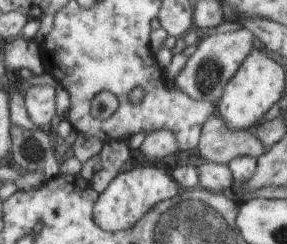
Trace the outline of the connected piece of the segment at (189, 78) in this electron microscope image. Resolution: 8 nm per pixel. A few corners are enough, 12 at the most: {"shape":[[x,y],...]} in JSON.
{"shape":[[240,30],[200,41],[174,83],[217,106],[251,54]]}

